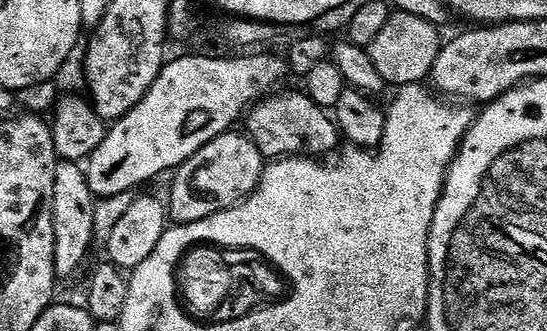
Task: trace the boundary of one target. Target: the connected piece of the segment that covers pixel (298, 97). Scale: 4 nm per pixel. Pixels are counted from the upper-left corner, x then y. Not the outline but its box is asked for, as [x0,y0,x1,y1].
[244,90,339,161]

